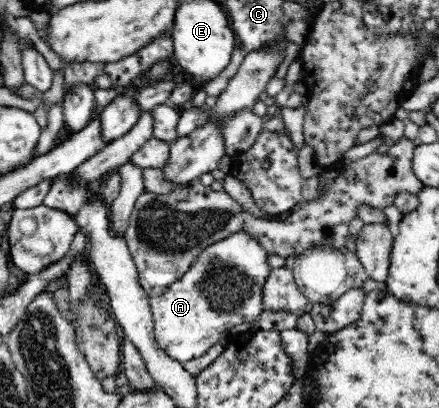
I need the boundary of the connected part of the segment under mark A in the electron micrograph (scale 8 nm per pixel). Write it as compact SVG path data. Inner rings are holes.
M237 232L216 244L208 245L179 281L174 281L161 295L150 298L154 334L159 347L172 360L191 361L195 357L201 357L209 347L215 345L223 331L255 320L264 311L261 293L267 275L272 270L267 256L261 244L247 232Z

